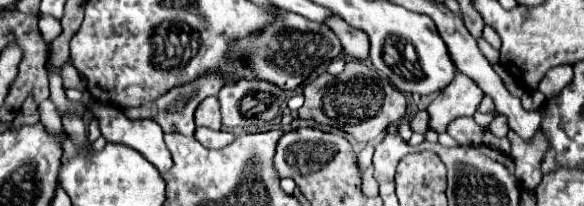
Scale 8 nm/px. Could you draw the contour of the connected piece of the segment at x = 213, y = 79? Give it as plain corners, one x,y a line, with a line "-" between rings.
205,75
205,77
199,77
191,83
185,83
183,87
175,87
171,89
167,95
159,97
157,101
153,103
147,103
143,107
137,107
137,109
127,109
125,115
129,119
153,119
155,123
161,125
161,129
165,133
171,133
171,131
177,131
185,137
191,137
193,131
195,131
195,123
193,123
193,113
197,109
197,105
207,97
207,95
217,95
219,89
227,83
225,77
219,77
219,75

